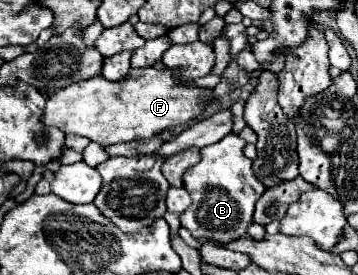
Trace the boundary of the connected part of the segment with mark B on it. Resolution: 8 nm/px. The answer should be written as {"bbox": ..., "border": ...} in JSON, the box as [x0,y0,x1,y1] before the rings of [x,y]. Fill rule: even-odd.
{"bbox":[181,133,265,245],"border":[[[229,133],[215,145],[201,149],[199,163],[185,171],[183,187],[191,195],[191,205],[183,211],[181,225],[189,229],[195,239],[207,237],[213,243],[225,245],[227,241],[245,235],[247,225],[253,223],[255,201],[263,195],[265,187],[257,177],[253,177],[251,159],[243,155],[243,147],[245,141],[239,135]]]}

